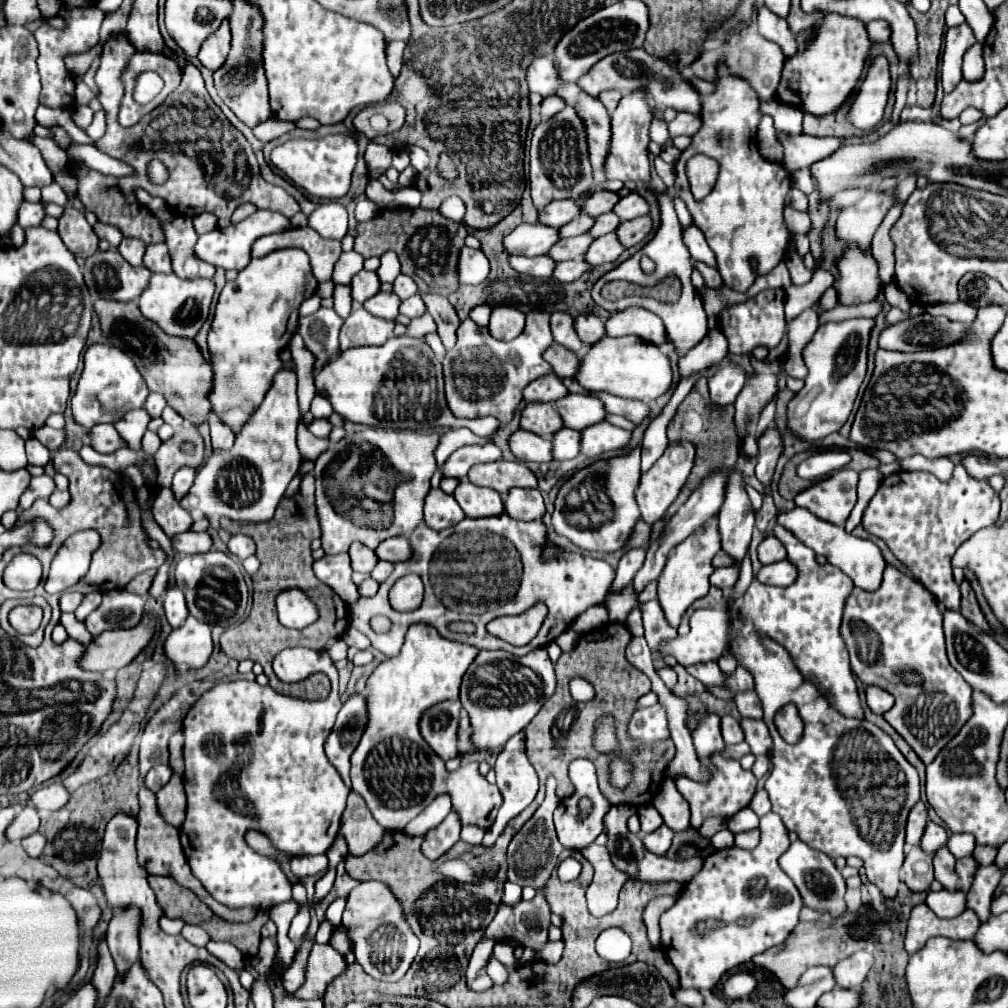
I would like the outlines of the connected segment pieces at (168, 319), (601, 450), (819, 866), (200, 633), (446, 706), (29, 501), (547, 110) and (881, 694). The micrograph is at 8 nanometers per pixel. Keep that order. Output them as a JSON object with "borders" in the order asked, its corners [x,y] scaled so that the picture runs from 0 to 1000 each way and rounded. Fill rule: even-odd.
{"borders":[[[[151,272],[145,288],[139,292],[137,306],[143,315],[155,319],[167,333],[177,333],[177,335],[192,335],[198,323],[202,321],[208,300],[212,292],[212,280],[210,278],[181,278],[173,272],[161,274],[161,272]]],[[[603,419],[587,421],[575,427],[575,450],[583,454],[599,454],[615,450],[623,444],[625,429]]],[[[790,833],[784,837],[784,841],[774,849],[774,861],[786,871],[786,875],[790,877],[798,899],[812,903],[817,909],[823,911],[831,911],[839,905],[839,895],[837,895],[837,885],[839,885],[839,875],[833,867],[833,863],[827,859],[825,851],[821,851],[819,847],[804,841],[802,837],[798,837],[796,833]]],[[[187,611],[179,623],[165,631],[161,643],[175,669],[196,665],[206,657],[210,649],[208,621],[194,615],[192,611]]],[[[437,696],[425,702],[417,712],[417,728],[425,740],[438,752],[450,752],[452,746],[452,724],[454,724],[454,704],[452,696]]],[[[46,470],[42,472],[34,472],[30,476],[30,482],[26,484],[26,488],[20,492],[20,504],[28,506],[38,494],[48,494],[54,488],[54,476]]],[[[554,93],[542,95],[542,97],[538,99],[538,119],[542,120],[542,117],[550,115],[550,113],[556,111],[560,105],[562,105],[562,101],[560,101],[558,95],[554,95]]],[[[859,681],[857,688],[859,688],[859,698],[867,708],[875,708],[883,702],[883,698],[887,698],[887,692],[871,681]]]]}

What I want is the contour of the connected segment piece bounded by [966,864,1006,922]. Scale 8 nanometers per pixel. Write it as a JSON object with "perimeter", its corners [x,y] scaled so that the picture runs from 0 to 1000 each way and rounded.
{"perimeter":[[[986,857],[978,859],[978,861],[970,861],[964,873],[964,881],[958,885],[958,903],[966,903],[968,909],[973,915],[978,915],[982,911],[982,893],[984,887],[992,875],[992,871],[996,869],[998,863],[990,863]]]}

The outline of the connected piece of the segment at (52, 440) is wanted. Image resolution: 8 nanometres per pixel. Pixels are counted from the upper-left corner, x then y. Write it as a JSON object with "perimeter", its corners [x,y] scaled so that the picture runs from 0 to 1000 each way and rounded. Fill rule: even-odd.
{"perimeter":[[[42,423],[42,425],[34,427],[32,433],[34,433],[36,437],[40,437],[50,448],[58,446],[58,444],[67,437],[67,431],[65,431],[63,425],[62,425],[62,427],[54,427],[54,425],[50,425],[50,423]]]}

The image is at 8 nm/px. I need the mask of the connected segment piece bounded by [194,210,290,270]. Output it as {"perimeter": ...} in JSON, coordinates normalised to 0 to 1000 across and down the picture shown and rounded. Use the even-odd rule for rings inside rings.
{"perimeter":[[[256,208],[252,210],[248,216],[240,218],[234,224],[224,224],[224,226],[214,226],[206,232],[200,232],[192,244],[192,254],[196,254],[198,258],[214,264],[214,266],[222,266],[222,268],[242,268],[248,260],[248,242],[256,236],[256,234],[264,234],[264,232],[272,232],[272,230],[282,230],[284,226],[288,226],[288,218],[276,210],[264,210],[264,208]]]}

